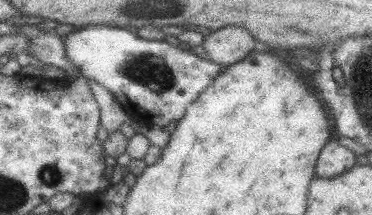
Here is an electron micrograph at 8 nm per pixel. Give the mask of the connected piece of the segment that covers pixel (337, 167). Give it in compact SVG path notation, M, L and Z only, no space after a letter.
M327 141L318 154L315 165L318 177L334 177L356 165L356 155L337 141Z

